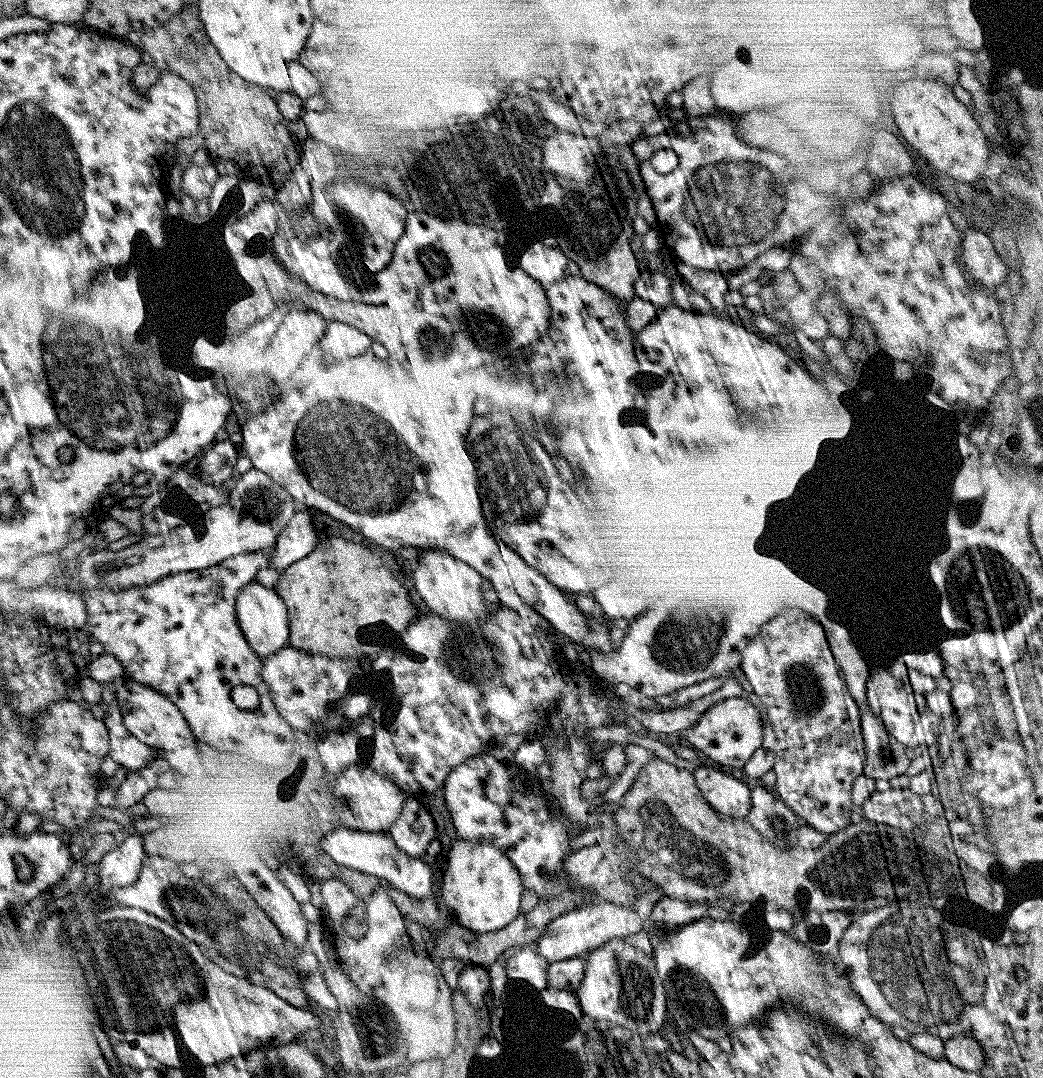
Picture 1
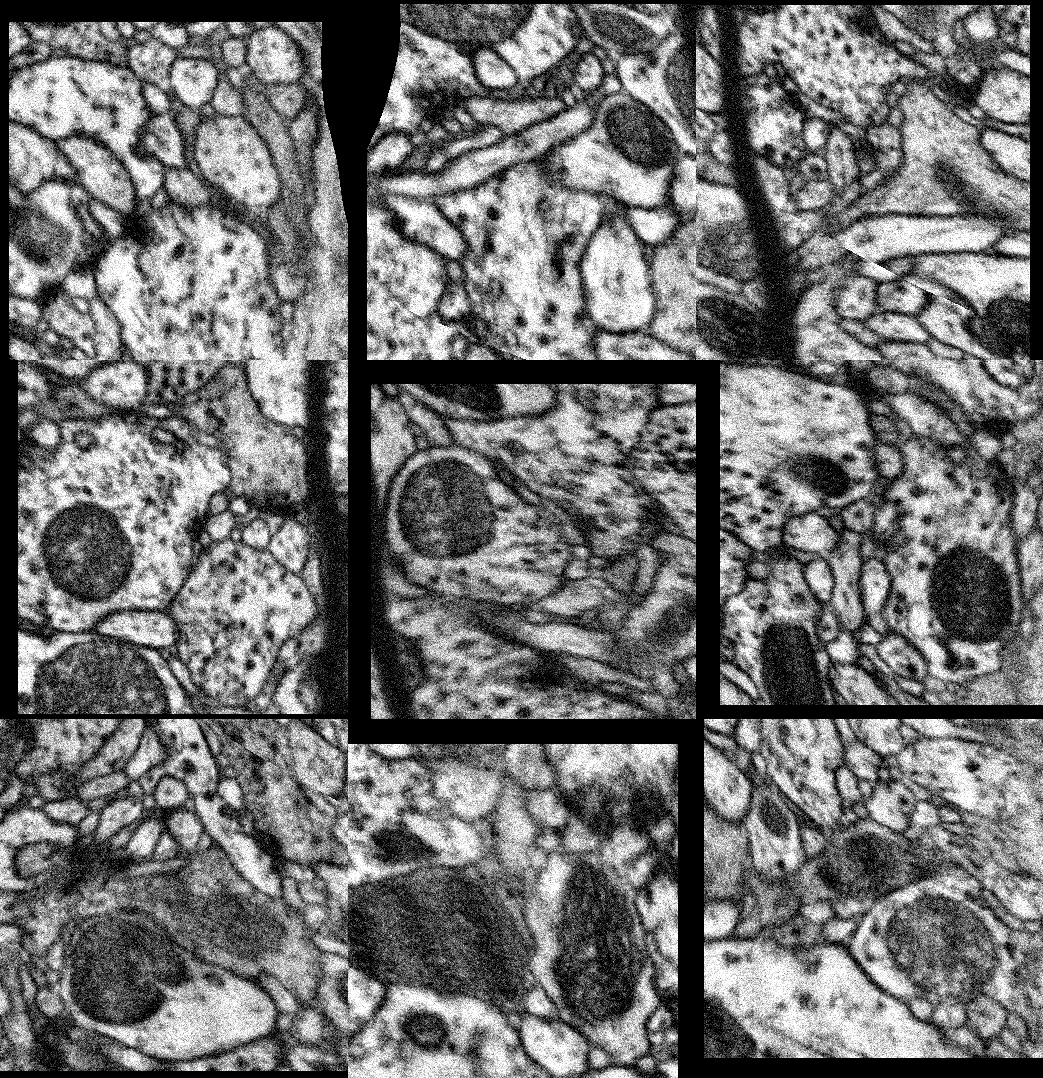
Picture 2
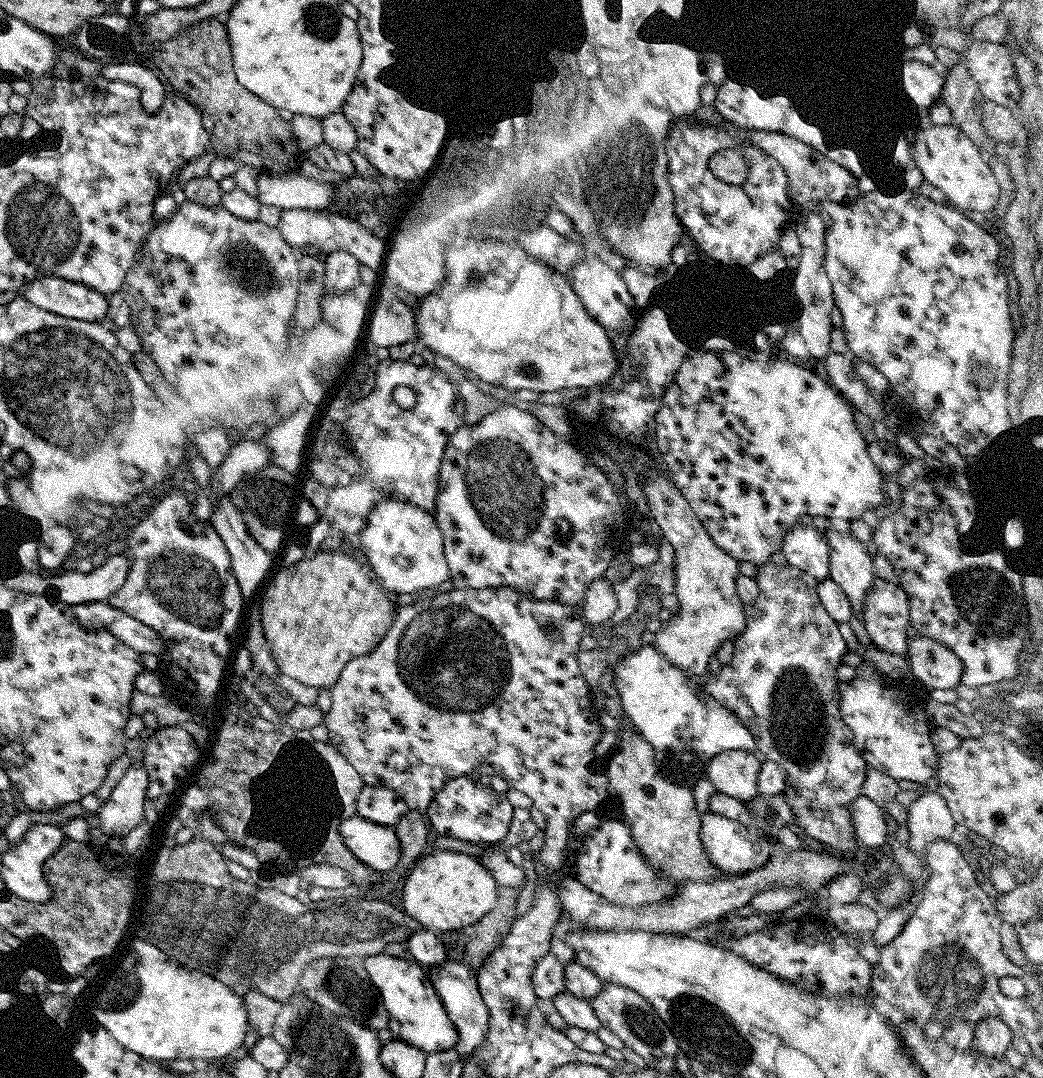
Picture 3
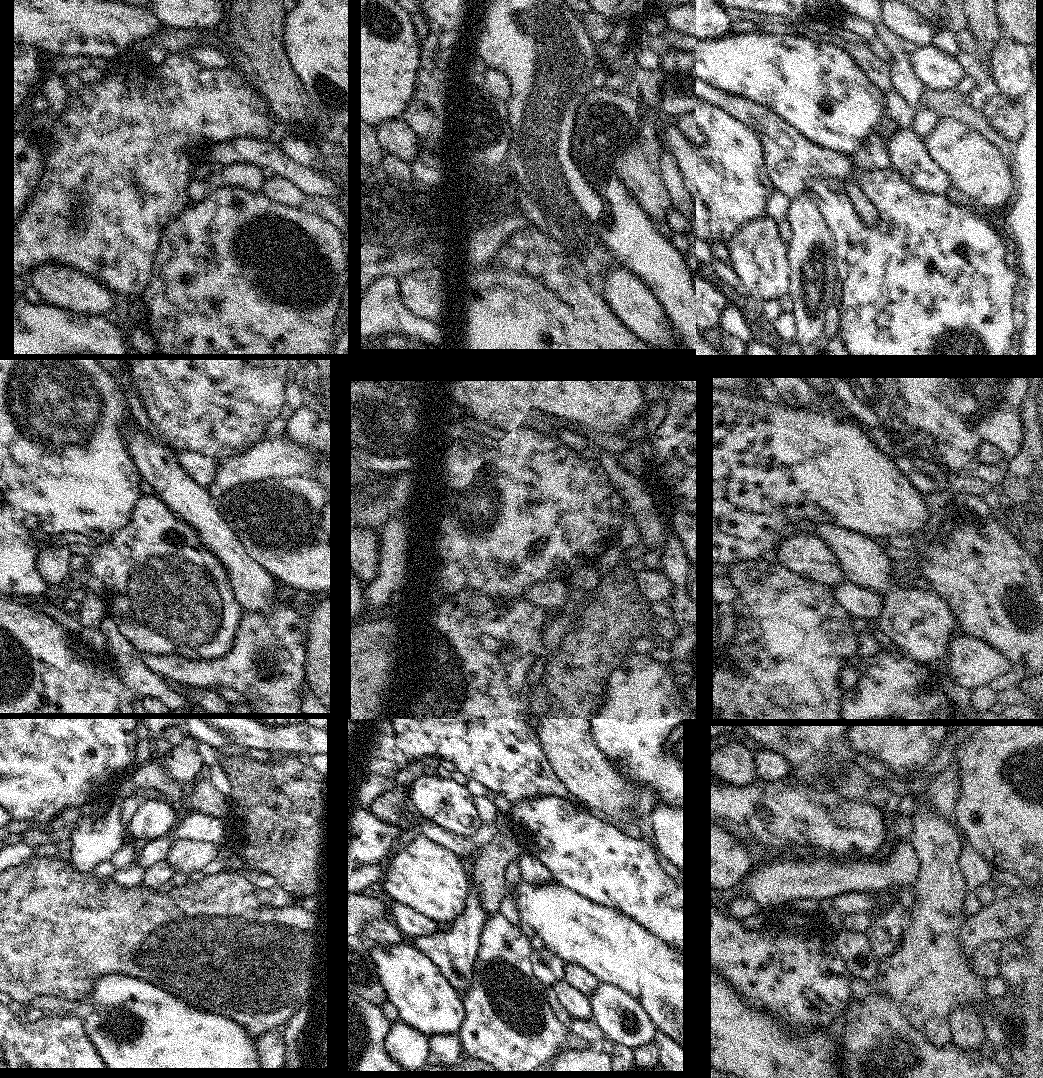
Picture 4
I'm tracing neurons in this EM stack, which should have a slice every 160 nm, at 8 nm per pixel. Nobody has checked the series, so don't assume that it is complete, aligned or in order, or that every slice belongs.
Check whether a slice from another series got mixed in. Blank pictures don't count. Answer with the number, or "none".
none

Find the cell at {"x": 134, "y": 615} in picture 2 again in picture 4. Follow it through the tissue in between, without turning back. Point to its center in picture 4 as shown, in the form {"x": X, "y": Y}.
{"x": 68, "y": 287}

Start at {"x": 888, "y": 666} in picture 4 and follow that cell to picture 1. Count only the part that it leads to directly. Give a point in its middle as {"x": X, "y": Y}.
{"x": 902, "y": 712}

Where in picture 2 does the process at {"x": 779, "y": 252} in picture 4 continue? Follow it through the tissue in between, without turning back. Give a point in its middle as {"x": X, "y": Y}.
{"x": 59, "y": 311}

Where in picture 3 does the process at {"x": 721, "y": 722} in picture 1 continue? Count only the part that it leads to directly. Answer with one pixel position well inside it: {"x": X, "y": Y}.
{"x": 736, "y": 774}

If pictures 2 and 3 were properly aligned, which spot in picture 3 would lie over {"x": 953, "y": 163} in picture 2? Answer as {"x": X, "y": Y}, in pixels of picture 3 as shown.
{"x": 667, "y": 839}

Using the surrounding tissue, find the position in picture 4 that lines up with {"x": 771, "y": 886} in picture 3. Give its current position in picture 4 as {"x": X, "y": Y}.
{"x": 760, "y": 887}

